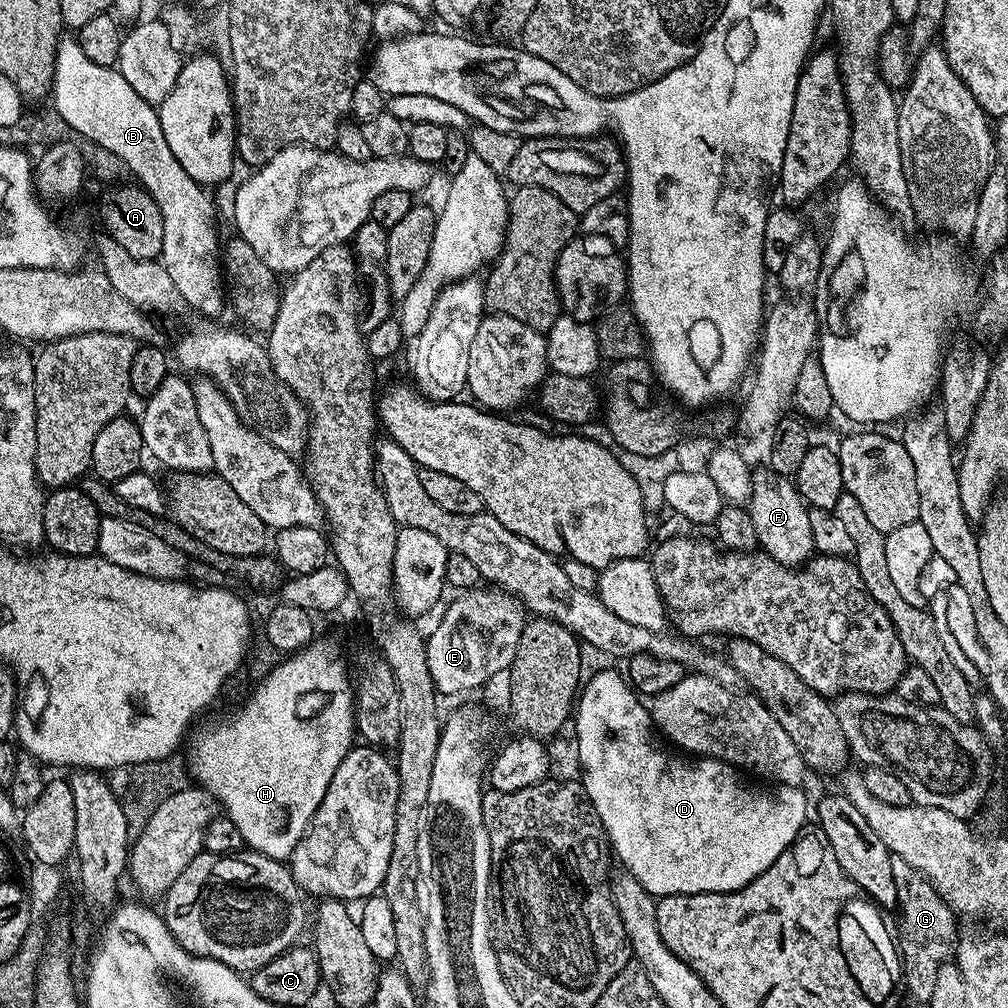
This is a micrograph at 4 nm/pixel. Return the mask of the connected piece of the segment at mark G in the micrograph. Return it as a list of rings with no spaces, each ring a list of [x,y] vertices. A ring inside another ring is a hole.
[[[893,859],[894,890],[898,890],[898,913],[900,912],[900,932],[898,928],[898,951],[902,965],[902,984],[914,999],[927,1002],[934,994],[934,981],[943,964],[953,959],[958,947],[956,936],[957,913],[941,898],[934,886],[905,860]]]

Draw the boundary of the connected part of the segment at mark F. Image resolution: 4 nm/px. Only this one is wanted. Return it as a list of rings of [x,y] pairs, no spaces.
[[[767,466],[761,468],[761,472],[753,471],[753,494],[746,505],[754,522],[758,545],[774,562],[788,568],[799,568],[812,559],[816,546],[814,534],[810,530],[809,506],[789,477],[780,476]]]

